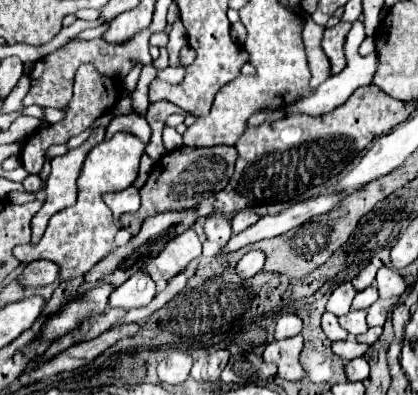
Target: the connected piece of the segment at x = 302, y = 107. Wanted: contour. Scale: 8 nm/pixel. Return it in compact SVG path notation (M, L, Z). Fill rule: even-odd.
M356 20L356 22L352 24L348 36L346 36L346 44L344 44L347 62L346 67L339 74L330 76L330 78L326 80L326 84L320 84L314 94L310 94L310 96L304 98L304 100L294 102L294 104L288 108L288 114L308 114L308 116L318 116L318 114L320 114L320 116L322 116L322 114L332 112L334 108L342 106L342 104L348 100L348 96L350 96L356 88L371 84L374 70L378 68L378 59L375 59L374 62L374 58L370 58L370 56L362 58L362 56L358 54L358 44L360 44L364 38L366 38L366 34L364 34L364 24L362 24L362 20Z

